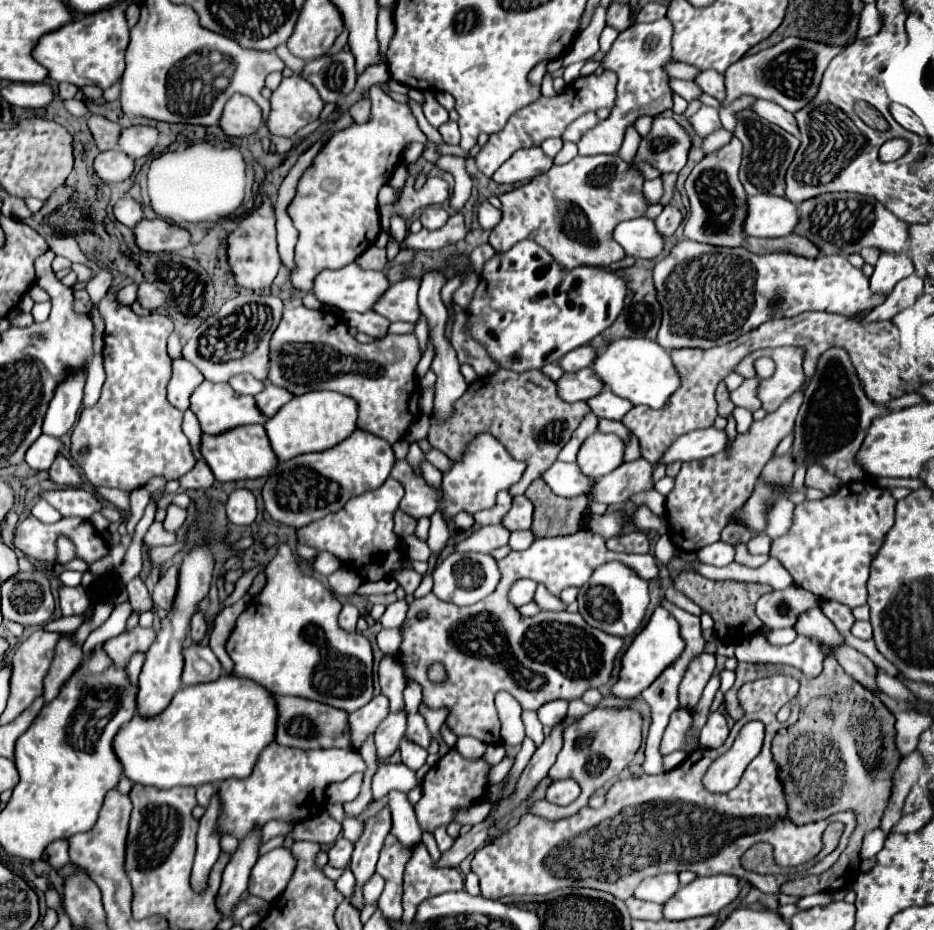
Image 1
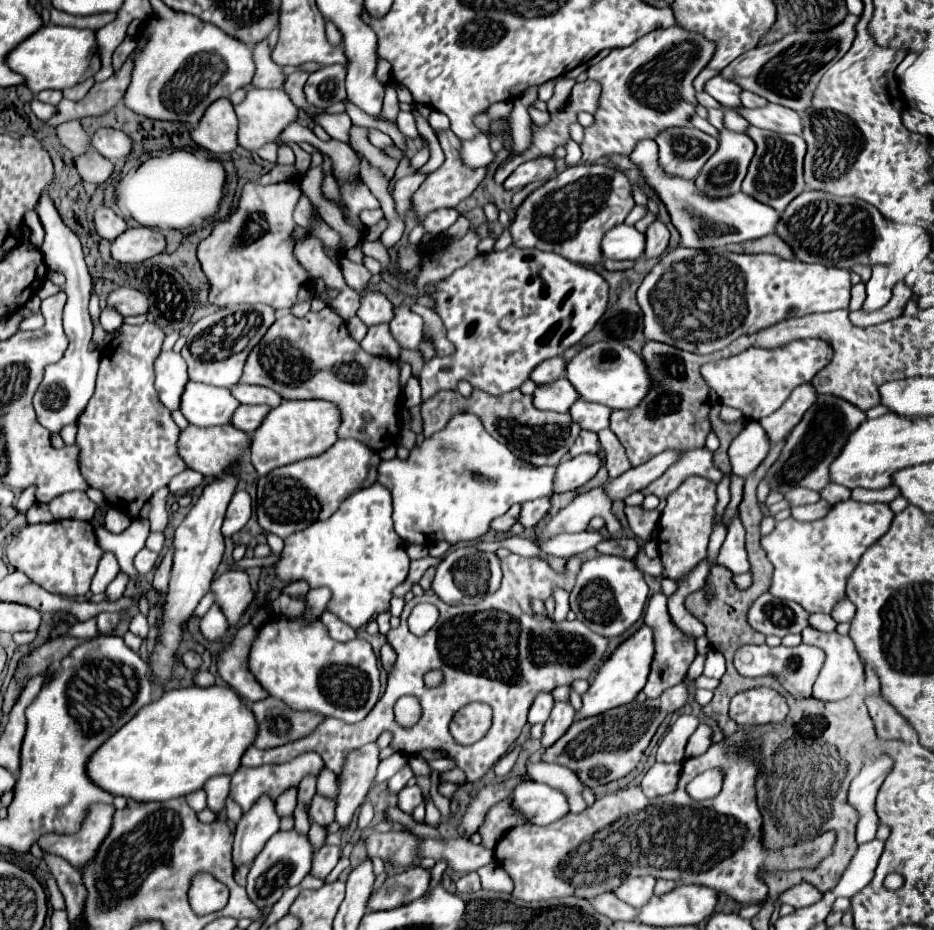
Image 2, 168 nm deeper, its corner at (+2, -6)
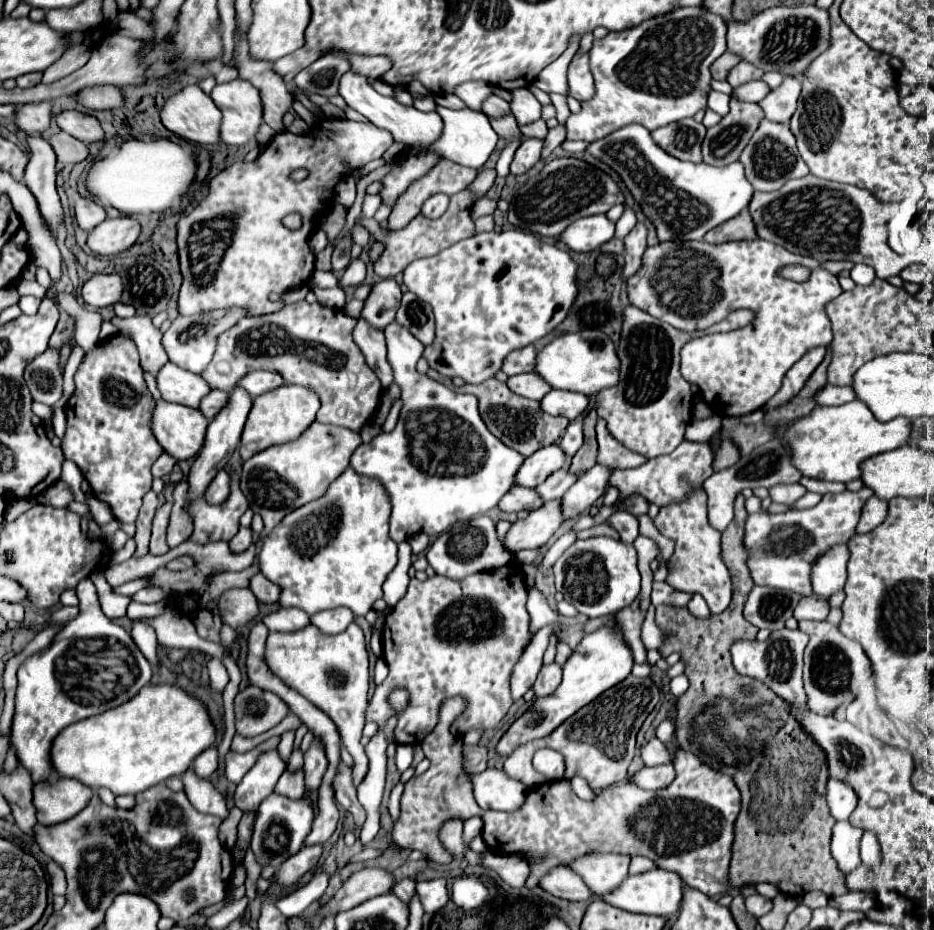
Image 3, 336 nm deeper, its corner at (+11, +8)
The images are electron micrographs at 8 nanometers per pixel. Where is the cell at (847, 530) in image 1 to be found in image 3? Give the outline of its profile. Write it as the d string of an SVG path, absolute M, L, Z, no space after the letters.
M861 488L857 492L825 494L823 500L809 510L787 510L781 514L751 514L745 526L745 546L749 552L747 564L751 578L759 586L791 590L801 596L811 596L811 566L835 544L847 544L857 534L857 524L865 502L875 492Z

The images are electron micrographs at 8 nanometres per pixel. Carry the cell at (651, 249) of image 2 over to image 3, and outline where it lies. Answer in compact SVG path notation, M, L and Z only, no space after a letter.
M635 224L635 228L625 236L625 268L623 276L629 278L641 268L641 256L647 248L647 228L645 224Z

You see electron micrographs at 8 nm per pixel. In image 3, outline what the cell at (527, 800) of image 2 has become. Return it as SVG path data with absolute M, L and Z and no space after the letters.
M487 768L481 774L473 774L473 794L483 810L513 812L525 804L529 788L507 776L503 770Z

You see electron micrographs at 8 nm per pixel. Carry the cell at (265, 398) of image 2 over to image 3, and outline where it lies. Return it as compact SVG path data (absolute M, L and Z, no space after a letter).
M255 370L255 372L249 372L245 374L241 380L239 380L239 386L243 390L249 392L251 398L257 398L259 394L263 392L269 392L269 390L275 390L283 384L283 380L275 374L275 372L267 372L267 370Z

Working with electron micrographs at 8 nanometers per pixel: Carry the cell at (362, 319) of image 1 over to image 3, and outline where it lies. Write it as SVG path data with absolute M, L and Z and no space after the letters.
M359 318L357 326L353 330L353 340L359 346L359 350L363 352L367 364L379 376L383 388L389 388L391 382L393 382L393 370L391 370L391 366L387 362L387 348L385 348L383 330L377 330L369 322Z

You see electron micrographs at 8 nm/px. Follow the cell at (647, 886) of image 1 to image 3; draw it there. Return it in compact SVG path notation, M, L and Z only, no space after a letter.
M591 854L573 862L569 868L575 870L597 896L613 892L629 876L631 856L621 854Z

